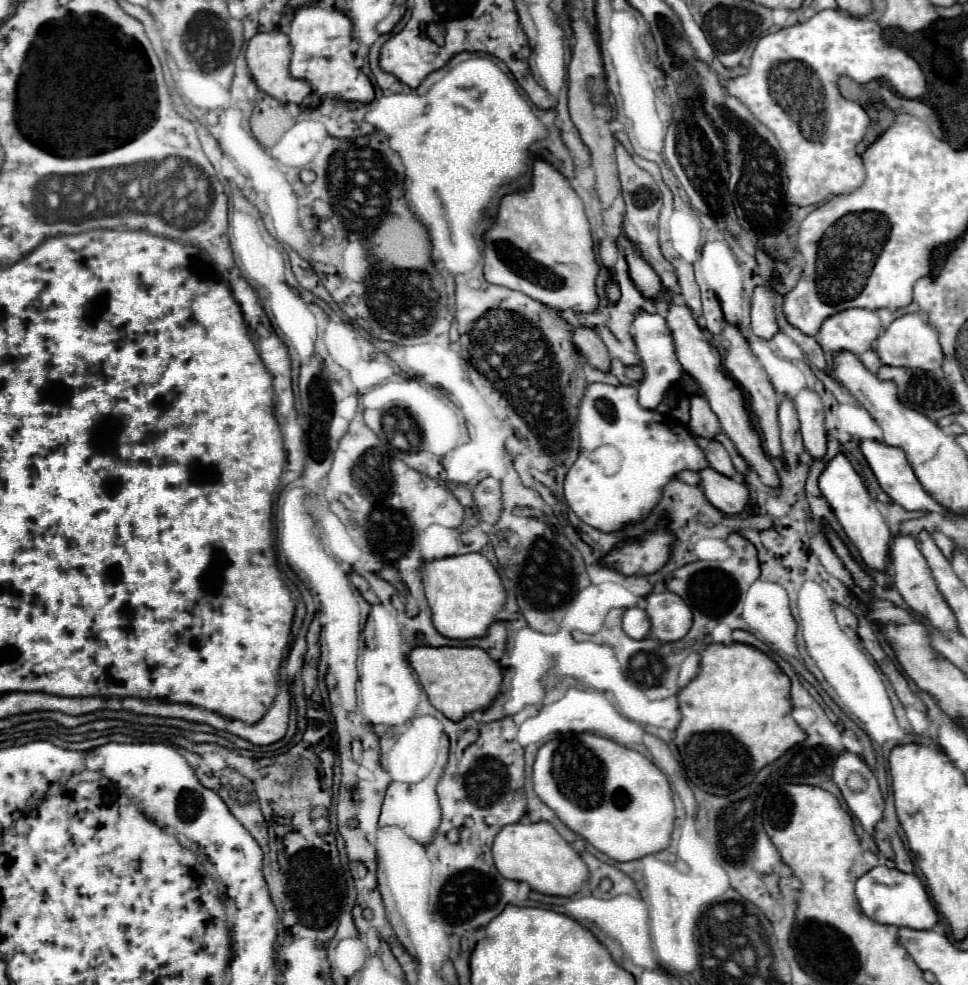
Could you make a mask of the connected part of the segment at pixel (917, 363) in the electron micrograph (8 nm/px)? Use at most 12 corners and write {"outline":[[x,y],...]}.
{"outline":[[925,314],[881,330],[873,350],[887,366],[937,370],[937,330]]}

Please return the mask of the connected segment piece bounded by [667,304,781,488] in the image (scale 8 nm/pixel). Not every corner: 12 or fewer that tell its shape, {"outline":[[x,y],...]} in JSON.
{"outline":[[669,304],[679,364],[739,456],[769,488],[779,474],[743,394],[687,306]]}

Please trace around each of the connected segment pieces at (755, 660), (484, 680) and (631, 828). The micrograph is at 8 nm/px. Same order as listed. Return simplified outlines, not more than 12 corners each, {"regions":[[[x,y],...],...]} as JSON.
{"regions":[[[709,644],[679,694],[687,778],[729,796],[805,740],[787,674]],[[417,646],[409,664],[453,722],[503,680],[481,648]],[[583,732],[545,742],[533,788],[617,862],[671,842],[667,776]]]}

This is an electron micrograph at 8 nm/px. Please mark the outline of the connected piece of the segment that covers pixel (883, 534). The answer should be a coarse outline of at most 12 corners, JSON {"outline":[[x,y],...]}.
{"outline":[[843,452],[819,476],[847,538],[887,570],[891,532]]}

